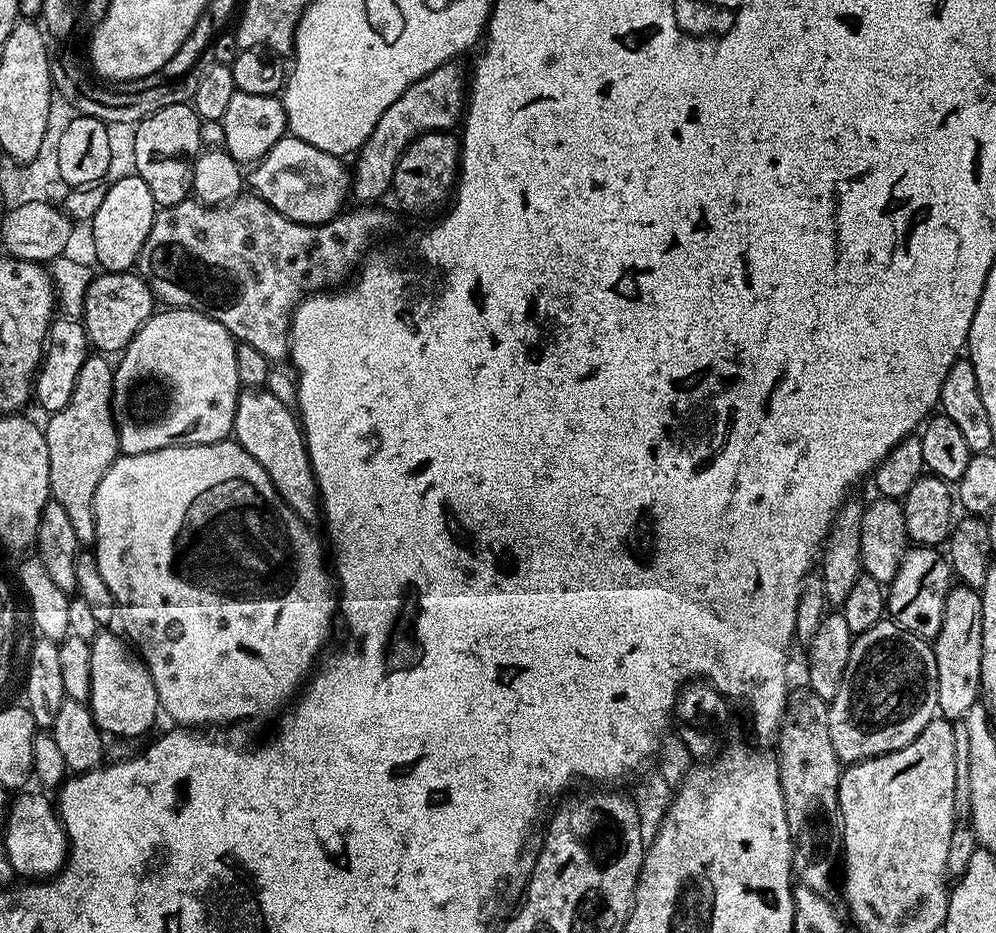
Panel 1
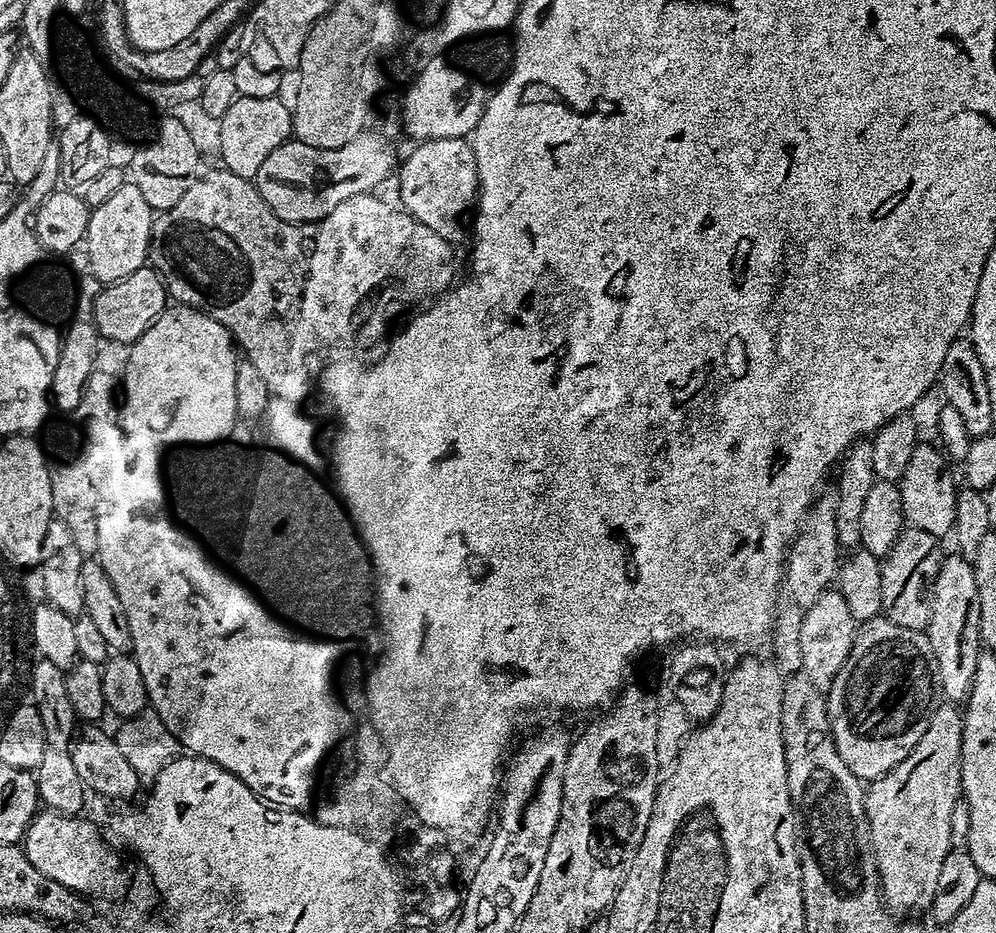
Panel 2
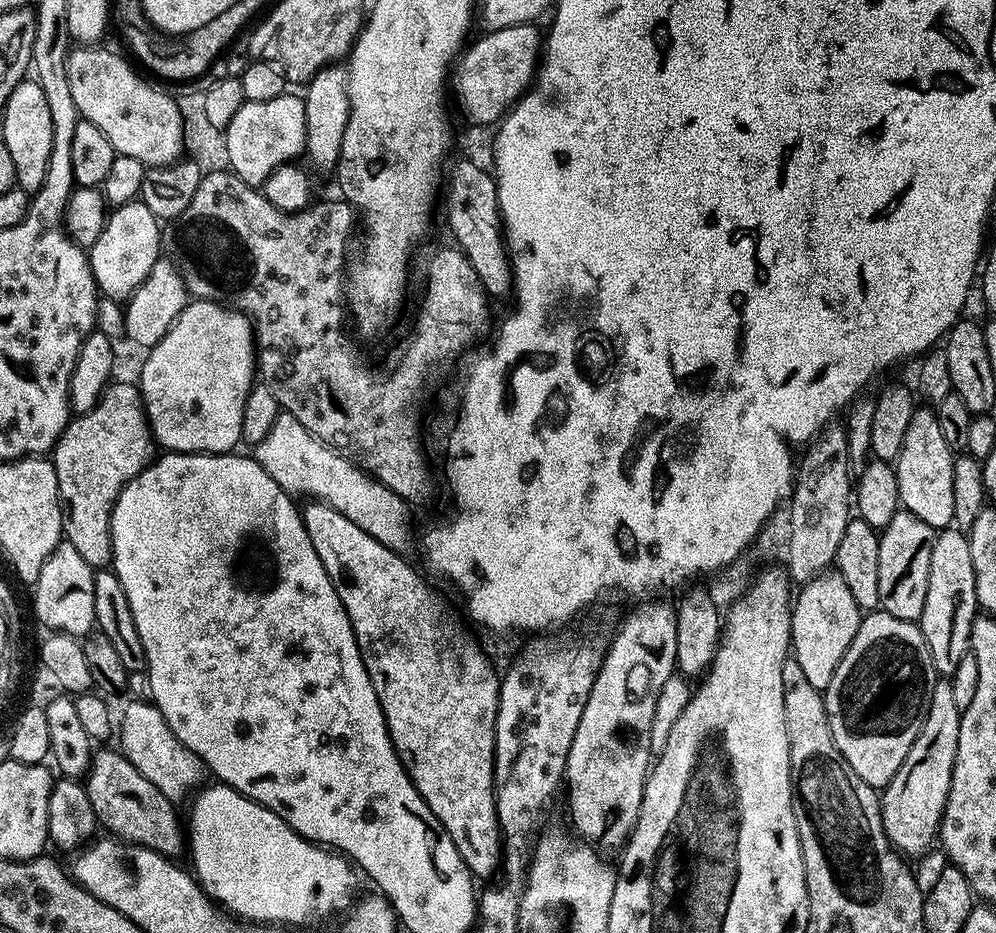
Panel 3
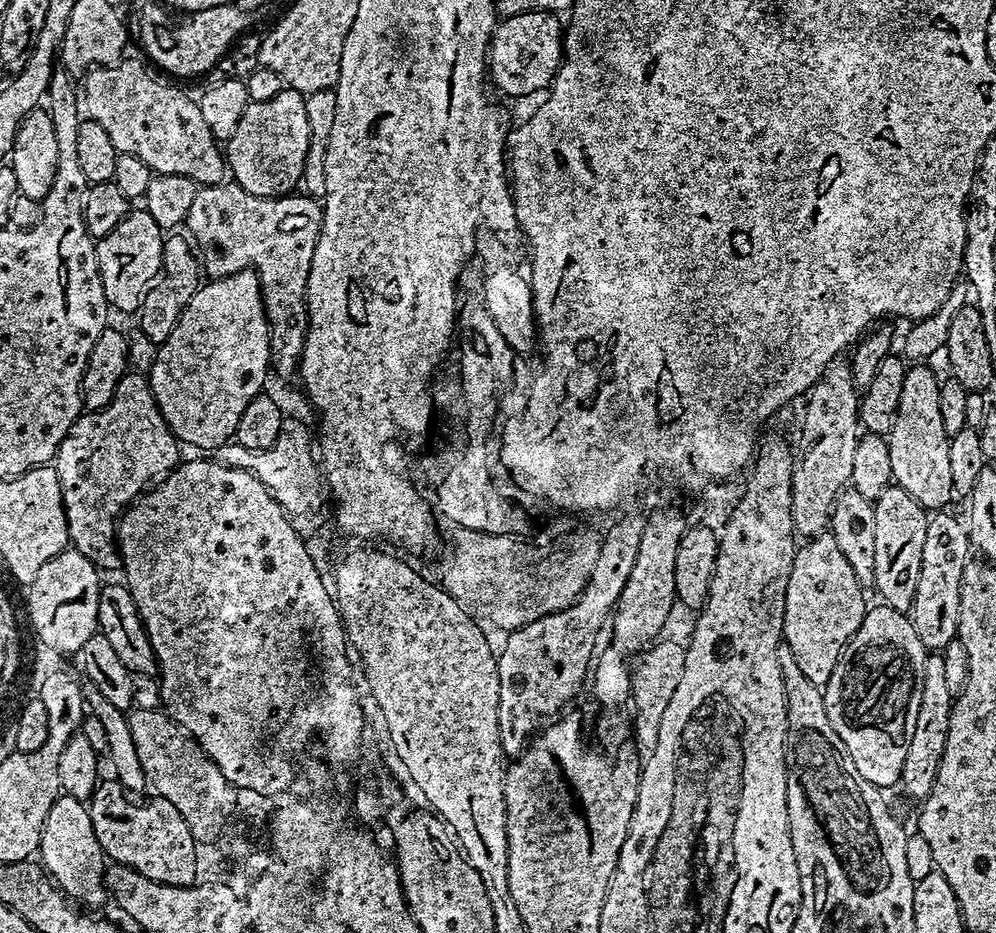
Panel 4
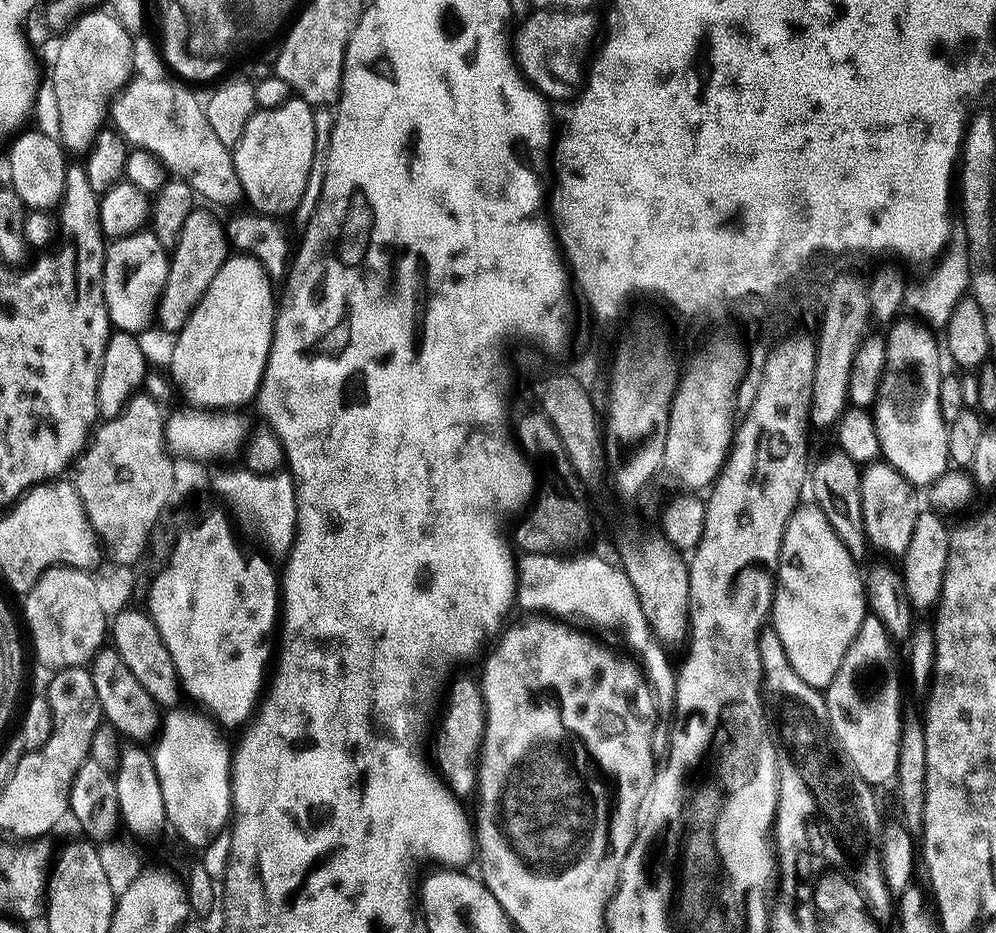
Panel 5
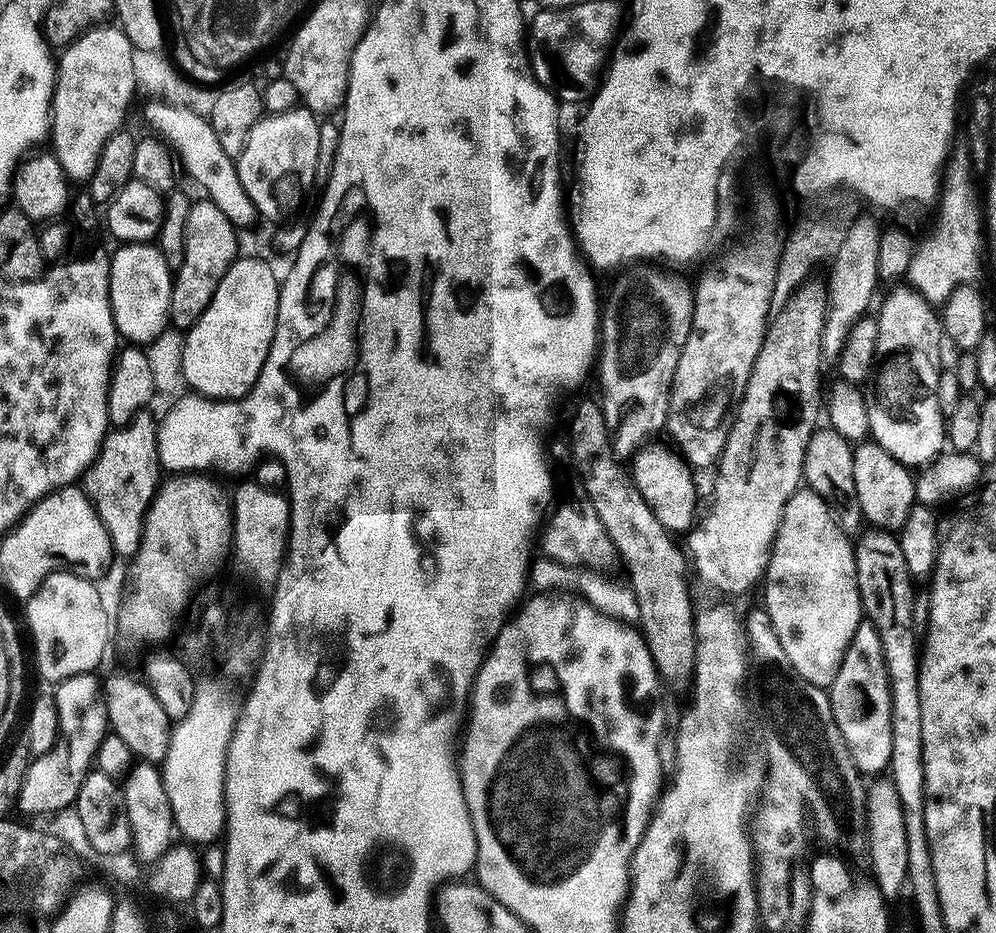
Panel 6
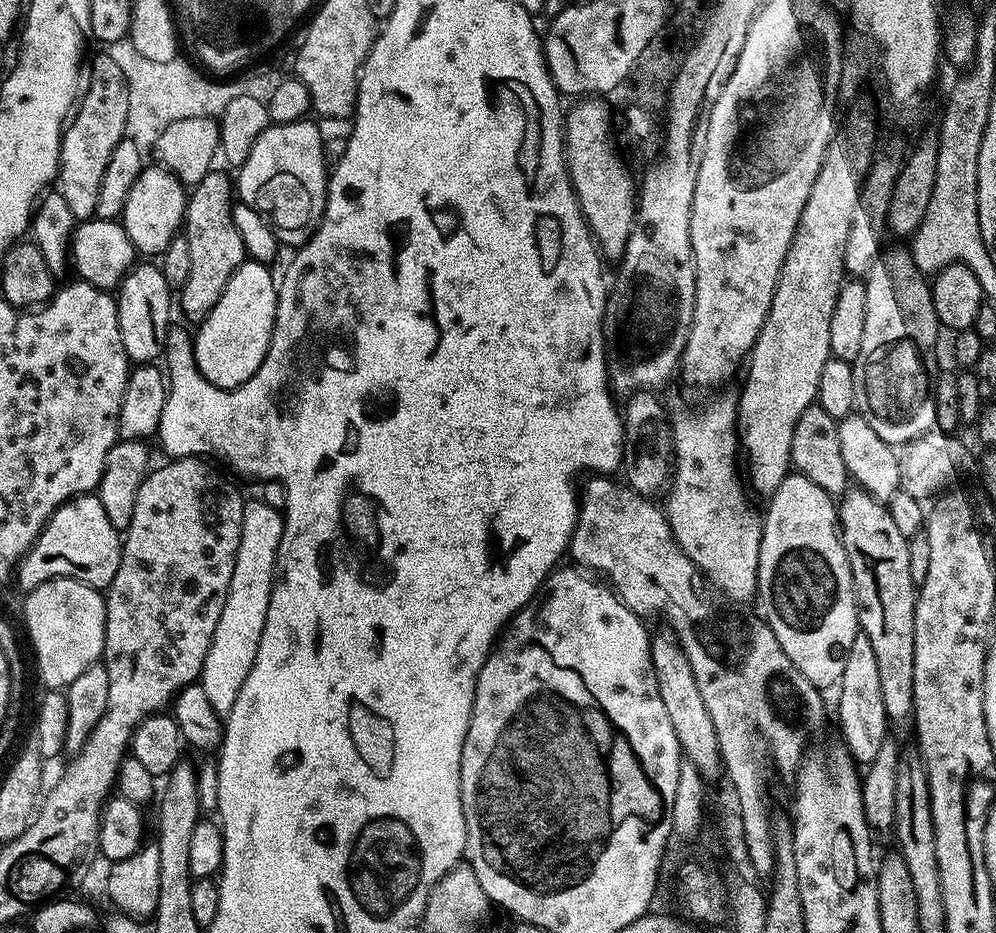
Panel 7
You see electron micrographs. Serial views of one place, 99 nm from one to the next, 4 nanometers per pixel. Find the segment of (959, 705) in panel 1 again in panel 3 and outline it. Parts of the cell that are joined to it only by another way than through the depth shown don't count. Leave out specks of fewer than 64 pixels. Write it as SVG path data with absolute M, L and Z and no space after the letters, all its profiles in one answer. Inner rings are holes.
M949 526L943 529L933 542L925 606L918 619L924 635L924 645L930 650L930 658L941 677L955 677L960 663L969 655L970 630L977 615L974 565L970 563L968 538L965 533Z

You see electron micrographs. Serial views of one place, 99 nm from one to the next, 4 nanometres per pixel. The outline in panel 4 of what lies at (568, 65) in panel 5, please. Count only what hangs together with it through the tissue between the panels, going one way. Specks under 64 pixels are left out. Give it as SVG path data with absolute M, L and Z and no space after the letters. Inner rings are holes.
M531 11L505 16L496 25L492 34L492 43L488 46L487 71L497 93L505 92L508 96L532 96L535 92L543 93L556 77L560 61L564 54L565 25L560 24L561 17L555 12Z

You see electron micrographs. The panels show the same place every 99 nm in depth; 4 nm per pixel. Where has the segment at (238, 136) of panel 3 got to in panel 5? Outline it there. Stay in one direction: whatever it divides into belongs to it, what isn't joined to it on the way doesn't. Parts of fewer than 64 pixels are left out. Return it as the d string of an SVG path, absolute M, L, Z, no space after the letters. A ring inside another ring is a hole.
M289 98L282 106L262 108L246 122L246 134L232 152L233 164L241 182L243 199L257 213L284 218L284 215L295 213L296 207L302 202L302 194L308 185L310 174L314 171L312 159L318 155L316 131L314 130L314 108L299 98Z

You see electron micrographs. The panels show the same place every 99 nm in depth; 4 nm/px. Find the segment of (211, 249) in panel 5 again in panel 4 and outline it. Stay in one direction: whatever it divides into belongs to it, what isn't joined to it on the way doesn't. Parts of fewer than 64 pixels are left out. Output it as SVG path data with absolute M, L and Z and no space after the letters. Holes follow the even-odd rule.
M172 234L165 239L162 275L145 292L144 301L138 309L140 328L153 346L164 344L170 338L170 334L174 334L174 326L178 326L178 318L182 318L190 298L194 298L202 283L202 265L193 245L183 235L182 237L176 235L180 234Z

